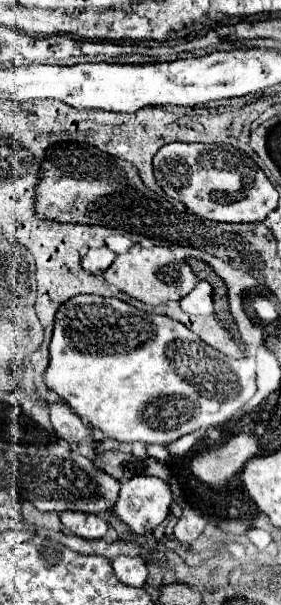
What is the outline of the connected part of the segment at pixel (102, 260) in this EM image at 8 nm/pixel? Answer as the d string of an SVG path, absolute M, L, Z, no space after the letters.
M100 247L100 249L90 249L86 253L86 257L82 259L82 267L90 273L104 273L110 263L114 261L114 253L108 247Z

